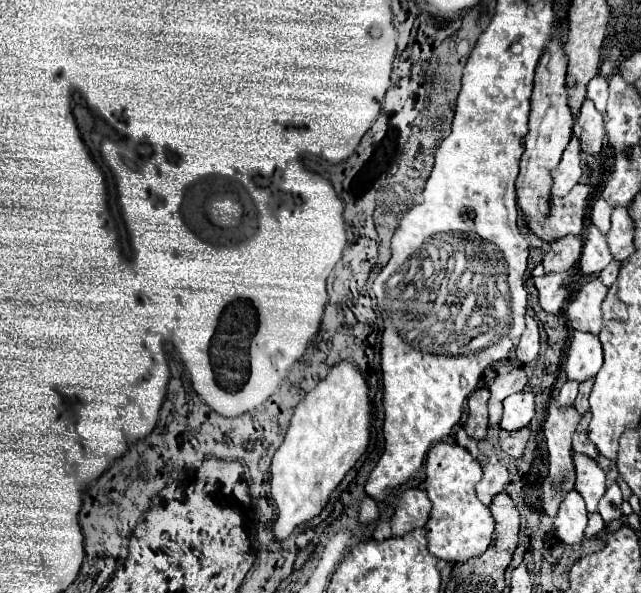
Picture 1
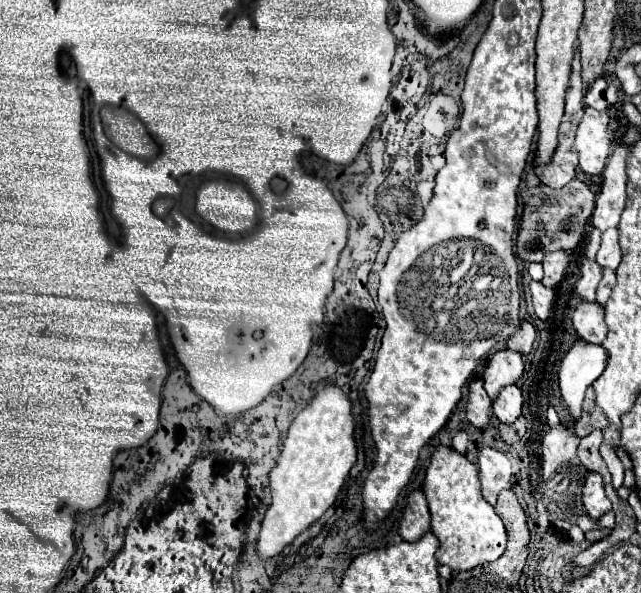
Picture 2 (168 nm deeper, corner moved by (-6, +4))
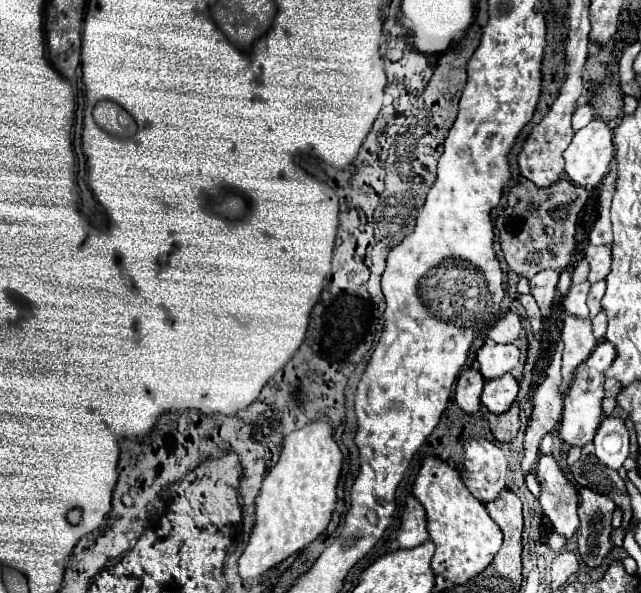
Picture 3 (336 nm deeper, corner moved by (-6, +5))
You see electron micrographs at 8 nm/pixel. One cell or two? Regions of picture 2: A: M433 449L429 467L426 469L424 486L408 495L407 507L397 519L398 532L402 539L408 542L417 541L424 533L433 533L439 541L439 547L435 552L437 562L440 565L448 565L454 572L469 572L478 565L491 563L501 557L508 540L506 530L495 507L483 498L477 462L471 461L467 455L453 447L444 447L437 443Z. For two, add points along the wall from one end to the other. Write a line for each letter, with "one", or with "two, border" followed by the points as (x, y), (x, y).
A: two, border (423, 488), (430, 514), (430, 531)

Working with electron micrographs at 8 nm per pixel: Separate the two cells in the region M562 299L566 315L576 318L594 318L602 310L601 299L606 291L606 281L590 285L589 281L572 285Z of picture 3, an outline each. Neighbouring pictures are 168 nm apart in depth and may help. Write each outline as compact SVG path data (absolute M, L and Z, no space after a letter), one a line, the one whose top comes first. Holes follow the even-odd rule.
M600 280L600 282L590 285L586 301L590 318L594 318L602 310L601 299L603 299L605 291L606 281Z
M586 281L582 284L572 285L562 299L564 311L566 315L574 316L576 318L589 317L589 310L586 304L587 295L590 289L590 282Z

